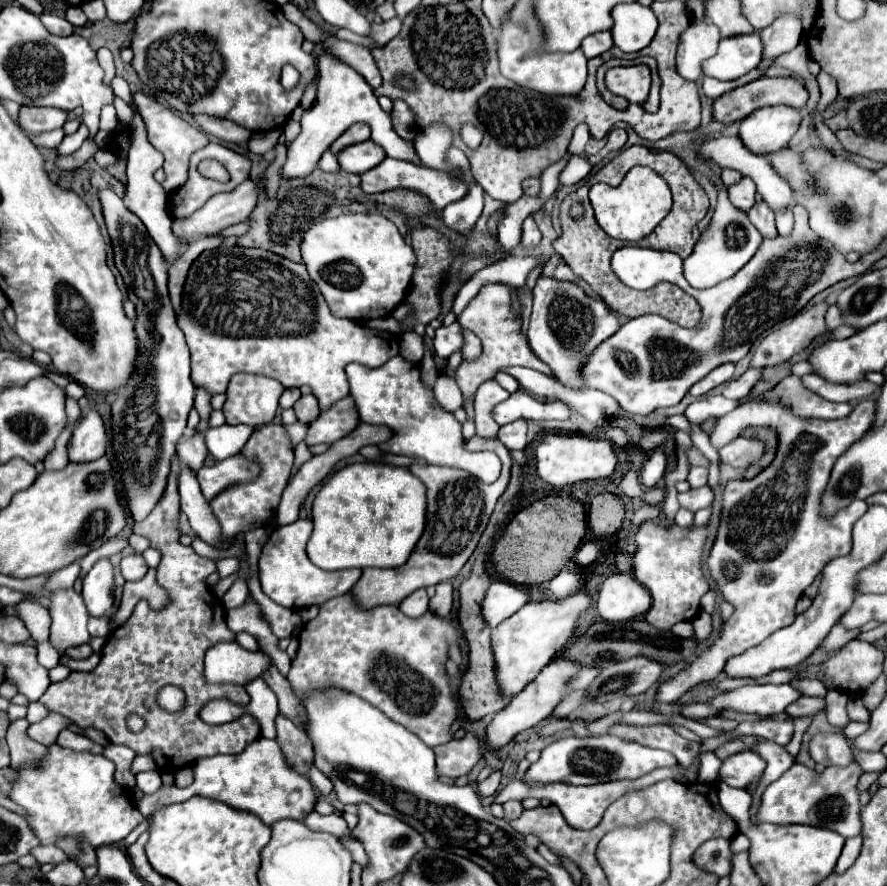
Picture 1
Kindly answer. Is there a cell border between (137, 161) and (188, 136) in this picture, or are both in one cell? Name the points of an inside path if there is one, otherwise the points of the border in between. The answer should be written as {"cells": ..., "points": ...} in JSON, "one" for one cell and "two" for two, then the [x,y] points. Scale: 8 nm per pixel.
{"cells":"two","points":[[133,106],[137,108],[137,112],[144,120],[149,142],[164,154],[163,168]]}

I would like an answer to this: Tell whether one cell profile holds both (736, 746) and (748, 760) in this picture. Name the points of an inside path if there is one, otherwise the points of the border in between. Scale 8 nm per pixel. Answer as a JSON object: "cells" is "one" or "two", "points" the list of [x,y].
{"cells":"two","points":[[721,761],[727,759],[728,757],[731,757],[732,755],[735,755],[736,753],[741,753],[742,751],[746,751],[746,749],[749,749]]}

